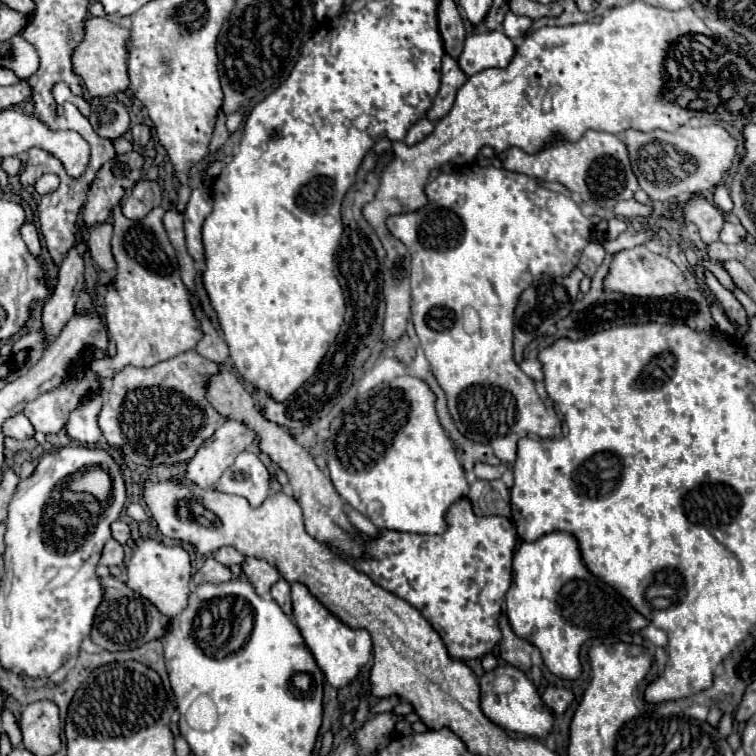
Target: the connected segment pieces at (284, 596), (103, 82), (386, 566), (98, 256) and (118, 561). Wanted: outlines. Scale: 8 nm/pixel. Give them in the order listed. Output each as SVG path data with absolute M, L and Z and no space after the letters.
M281 578L271 586L271 596L273 600L283 608L287 616L291 616L291 596L289 596L289 584Z
M89 18L85 20L85 36L79 42L79 48L75 48L71 56L73 72L83 80L85 88L91 96L113 96L115 92L121 92L129 86L127 76L127 48L125 42L129 38L129 30L119 28L109 18Z
M461 498L449 506L445 514L445 522L447 522L447 530L435 536L379 530L379 534L373 538L359 532L359 536L367 540L367 548L371 548L371 552L363 548L363 556L367 556L367 560L351 560L339 552L333 554L349 560L353 568L359 568L359 572L371 576L371 580L375 580L379 588L403 598L413 608L417 608L421 616L433 626L433 630L441 636L451 658L473 660L489 654L495 648L495 644L501 640L499 616L501 616L501 604L505 592L511 586L511 558L517 546L517 534L513 524L505 516L495 516L495 514L477 516L467 498Z
M103 222L103 224L97 224L95 228L91 228L89 238L87 238L87 248L89 248L93 262L109 274L113 274L113 270L115 270L115 260L113 260L111 246L109 246L111 236L113 236L113 226L109 222Z
M109 538L105 548L103 548L103 554L99 558L99 564L103 564L103 566L121 566L123 558L125 558L123 556L123 546L117 540Z

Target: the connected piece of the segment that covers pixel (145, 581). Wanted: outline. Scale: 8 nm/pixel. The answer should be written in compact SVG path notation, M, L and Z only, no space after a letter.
M143 540L129 564L127 564L129 580L127 586L135 592L139 592L143 598L151 600L159 612L165 616L177 616L179 612L185 610L187 606L187 596L189 596L189 580L191 580L191 564L189 564L189 554L181 546L165 546L155 540Z

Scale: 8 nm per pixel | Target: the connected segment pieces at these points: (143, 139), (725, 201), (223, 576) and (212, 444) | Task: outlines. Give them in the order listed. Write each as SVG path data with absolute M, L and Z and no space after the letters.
M135 124L131 128L131 132L133 132L133 142L135 144L147 144L149 138L151 138L151 128L145 126L145 124Z
M719 184L719 186L715 188L715 192L713 192L713 202L715 202L715 206L717 206L721 212L725 212L725 214L729 214L729 212L733 210L733 200L731 200L729 188L727 188L725 184Z
M207 558L205 564L195 572L193 576L193 582L195 586L199 584L205 584L205 582L211 582L211 584L223 584L223 582L229 582L231 580L231 572L229 568L225 568L223 564L219 564L215 558Z
M227 420L187 462L183 482L195 482L199 488L213 488L221 474L235 462L235 456L243 452L253 438L255 434L245 424Z

